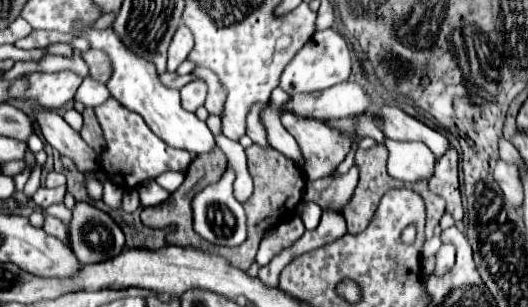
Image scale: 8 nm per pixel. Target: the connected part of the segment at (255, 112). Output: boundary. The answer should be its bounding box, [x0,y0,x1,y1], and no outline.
[246,102,270,148]

